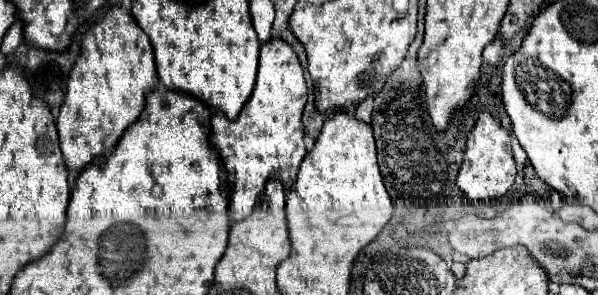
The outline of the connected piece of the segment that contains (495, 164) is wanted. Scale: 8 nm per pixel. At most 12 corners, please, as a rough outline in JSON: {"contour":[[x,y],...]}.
{"contour":[[489,112],[465,144],[457,186],[475,206],[515,182],[509,132]]}

